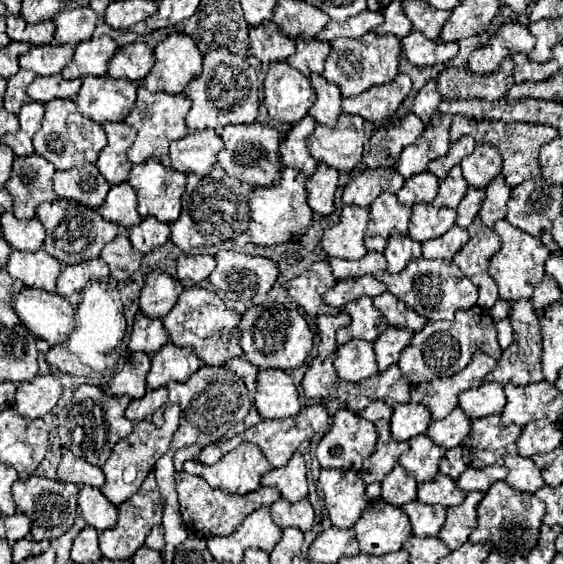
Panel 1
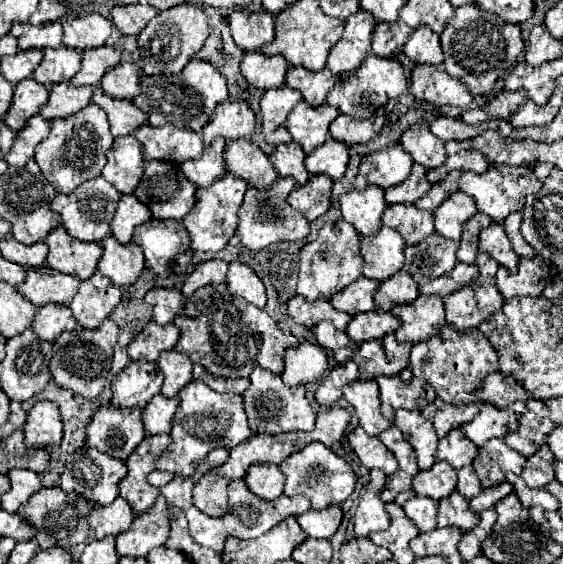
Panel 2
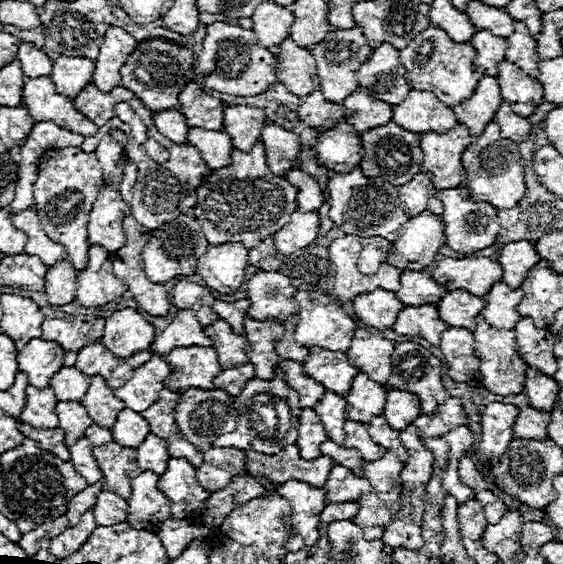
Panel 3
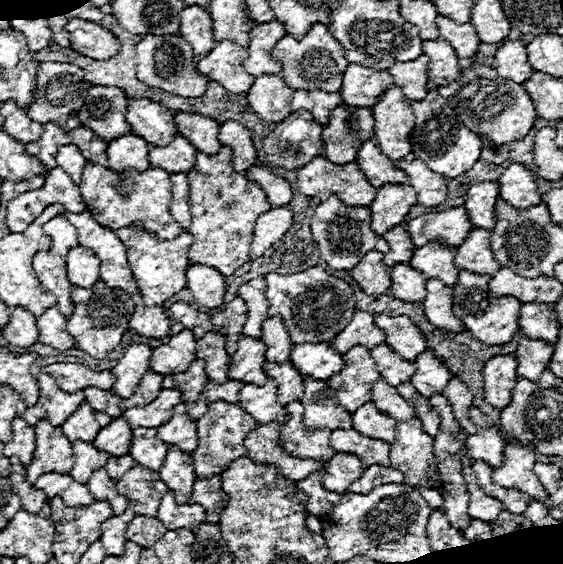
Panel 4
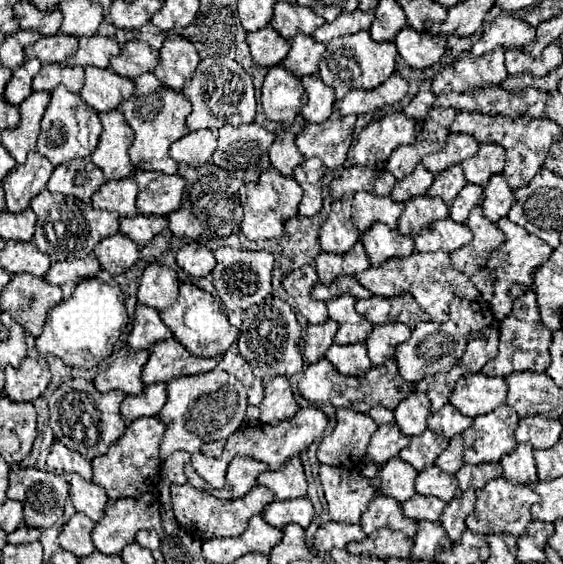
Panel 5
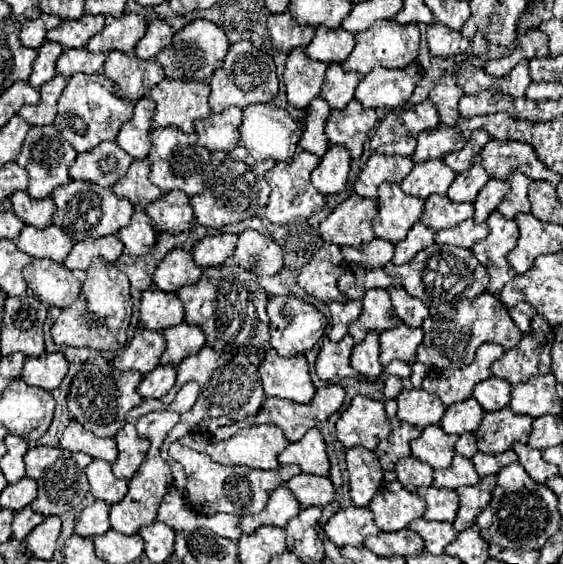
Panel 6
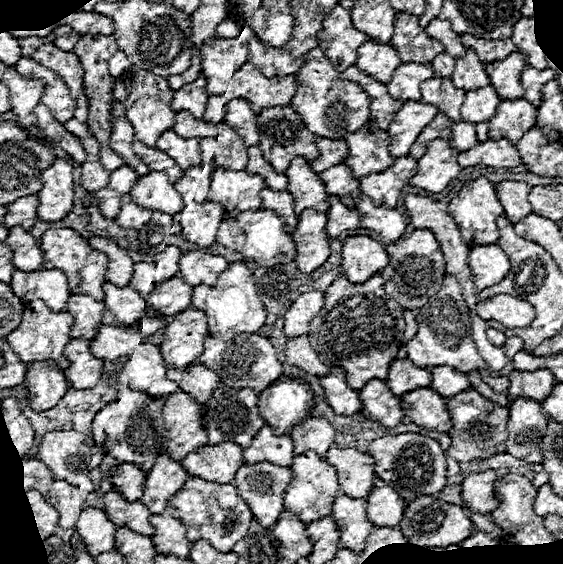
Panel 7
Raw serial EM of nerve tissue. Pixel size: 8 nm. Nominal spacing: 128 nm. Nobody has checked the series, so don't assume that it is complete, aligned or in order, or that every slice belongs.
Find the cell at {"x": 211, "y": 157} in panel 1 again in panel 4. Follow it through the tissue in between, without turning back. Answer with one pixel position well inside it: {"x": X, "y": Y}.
{"x": 379, "y": 172}

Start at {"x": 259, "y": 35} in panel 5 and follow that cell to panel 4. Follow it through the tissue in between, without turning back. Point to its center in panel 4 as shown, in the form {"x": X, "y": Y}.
{"x": 479, "y": 199}

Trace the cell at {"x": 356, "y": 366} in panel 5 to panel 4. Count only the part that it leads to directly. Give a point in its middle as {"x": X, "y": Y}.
{"x": 175, "y": 356}

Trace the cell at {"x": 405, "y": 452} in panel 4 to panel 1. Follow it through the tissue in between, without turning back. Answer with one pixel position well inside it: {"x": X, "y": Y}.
{"x": 485, "y": 164}

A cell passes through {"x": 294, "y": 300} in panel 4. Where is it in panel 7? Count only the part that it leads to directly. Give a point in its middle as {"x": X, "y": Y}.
{"x": 261, "y": 235}

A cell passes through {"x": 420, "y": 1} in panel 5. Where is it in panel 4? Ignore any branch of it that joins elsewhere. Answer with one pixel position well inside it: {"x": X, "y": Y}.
{"x": 532, "y": 357}

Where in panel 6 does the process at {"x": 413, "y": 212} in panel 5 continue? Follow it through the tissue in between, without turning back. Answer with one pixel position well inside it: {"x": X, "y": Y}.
{"x": 440, "y": 214}

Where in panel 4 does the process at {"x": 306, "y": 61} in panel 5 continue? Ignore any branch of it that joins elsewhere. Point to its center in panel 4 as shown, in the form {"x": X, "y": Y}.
{"x": 474, "y": 254}

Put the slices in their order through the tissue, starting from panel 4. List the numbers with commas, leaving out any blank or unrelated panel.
4, 2, 7, 3, 6, 1, 5

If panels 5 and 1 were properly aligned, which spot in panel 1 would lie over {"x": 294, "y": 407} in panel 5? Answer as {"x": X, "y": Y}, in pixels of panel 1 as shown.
{"x": 292, "y": 402}

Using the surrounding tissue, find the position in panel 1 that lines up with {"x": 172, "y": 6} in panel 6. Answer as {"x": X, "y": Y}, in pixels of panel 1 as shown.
{"x": 151, "y": 29}

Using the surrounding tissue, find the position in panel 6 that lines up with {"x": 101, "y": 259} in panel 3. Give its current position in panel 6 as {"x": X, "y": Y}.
{"x": 294, "y": 452}

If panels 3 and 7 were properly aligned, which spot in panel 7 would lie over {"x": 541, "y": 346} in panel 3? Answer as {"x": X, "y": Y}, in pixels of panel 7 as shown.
{"x": 29, "y": 291}

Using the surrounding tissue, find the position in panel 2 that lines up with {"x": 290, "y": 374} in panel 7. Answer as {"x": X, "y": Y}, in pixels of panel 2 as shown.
{"x": 189, "y": 255}

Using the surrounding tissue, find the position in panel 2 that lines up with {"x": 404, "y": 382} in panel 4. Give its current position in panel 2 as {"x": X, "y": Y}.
{"x": 426, "y": 185}

